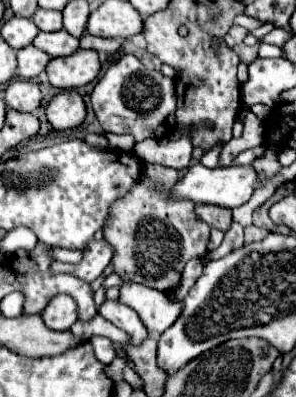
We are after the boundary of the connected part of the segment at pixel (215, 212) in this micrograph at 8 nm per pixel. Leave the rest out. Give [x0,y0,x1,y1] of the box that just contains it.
[195,205,231,231]

